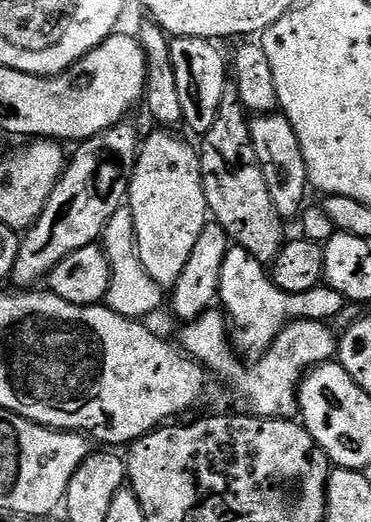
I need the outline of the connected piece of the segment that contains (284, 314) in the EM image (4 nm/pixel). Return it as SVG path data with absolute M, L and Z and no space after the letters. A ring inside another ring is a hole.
M239 247L229 248L226 259L222 263L222 275L220 276L220 296L219 304L226 318L226 328L230 338L230 344L237 354L245 353L248 359L259 358L260 354L265 353L274 343L274 339L280 334L280 330L289 321L323 321L331 322L331 317L336 317L346 308L346 302L338 291L327 287L317 287L310 291L301 293L283 293L272 281L269 270L265 262L254 259L250 251Z

